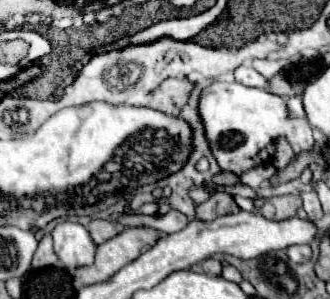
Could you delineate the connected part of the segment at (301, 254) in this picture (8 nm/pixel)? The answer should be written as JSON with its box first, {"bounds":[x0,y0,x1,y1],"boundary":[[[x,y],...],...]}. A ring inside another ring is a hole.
{"bounds":[287,246,313,264],"boundary":[[[289,246],[287,248],[287,254],[293,262],[297,264],[303,264],[303,262],[309,262],[311,256],[313,256],[313,250],[309,246]]]}

